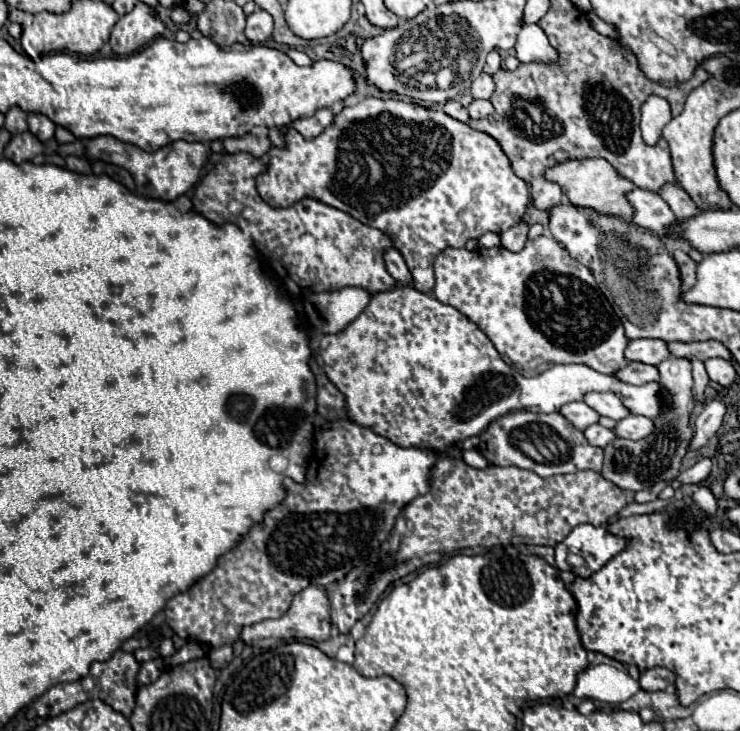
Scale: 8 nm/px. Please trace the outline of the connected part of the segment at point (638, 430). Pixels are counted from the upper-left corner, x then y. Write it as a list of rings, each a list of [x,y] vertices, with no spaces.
[[[627,415],[625,419],[619,419],[613,427],[613,433],[623,439],[643,439],[651,431],[653,431],[653,421],[641,415]]]

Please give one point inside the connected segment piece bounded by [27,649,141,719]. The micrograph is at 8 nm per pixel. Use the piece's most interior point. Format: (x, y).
(115, 681)

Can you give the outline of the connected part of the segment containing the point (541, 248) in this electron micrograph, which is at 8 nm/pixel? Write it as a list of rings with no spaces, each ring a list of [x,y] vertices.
[[[551,235],[527,241],[521,253],[511,253],[505,247],[479,247],[475,251],[449,247],[437,255],[433,267],[437,279],[433,295],[473,321],[491,339],[499,355],[521,375],[539,375],[559,363],[583,363],[599,373],[611,375],[627,365],[627,359],[623,357],[627,337],[619,317],[599,291],[591,271],[577,263],[565,247],[561,249],[561,243],[557,243]]]

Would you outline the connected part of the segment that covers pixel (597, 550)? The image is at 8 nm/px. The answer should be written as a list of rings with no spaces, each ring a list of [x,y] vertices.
[[[589,523],[577,525],[561,543],[555,545],[555,561],[557,561],[559,569],[573,571],[567,557],[581,555],[585,559],[587,571],[589,571],[589,573],[581,573],[581,575],[589,577],[591,573],[599,571],[623,547],[625,547],[625,539],[611,535],[603,527],[595,527]]]

